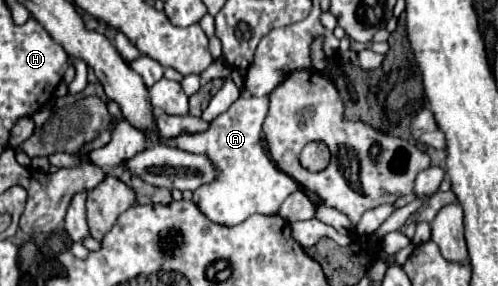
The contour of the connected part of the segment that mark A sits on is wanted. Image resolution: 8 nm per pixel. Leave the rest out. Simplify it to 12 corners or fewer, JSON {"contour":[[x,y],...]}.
{"contour":[[268,98],[162,138],[216,168],[194,204],[216,224],[276,214],[298,184],[266,154]]}

